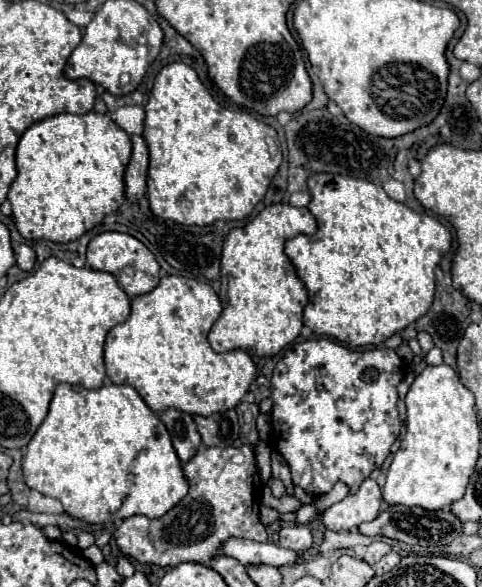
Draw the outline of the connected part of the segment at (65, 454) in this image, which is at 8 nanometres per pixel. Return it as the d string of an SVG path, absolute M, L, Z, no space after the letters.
M59 383L49 413L23 457L27 487L59 499L65 513L87 523L115 523L131 515L163 517L189 489L161 419L131 385L85 389Z

